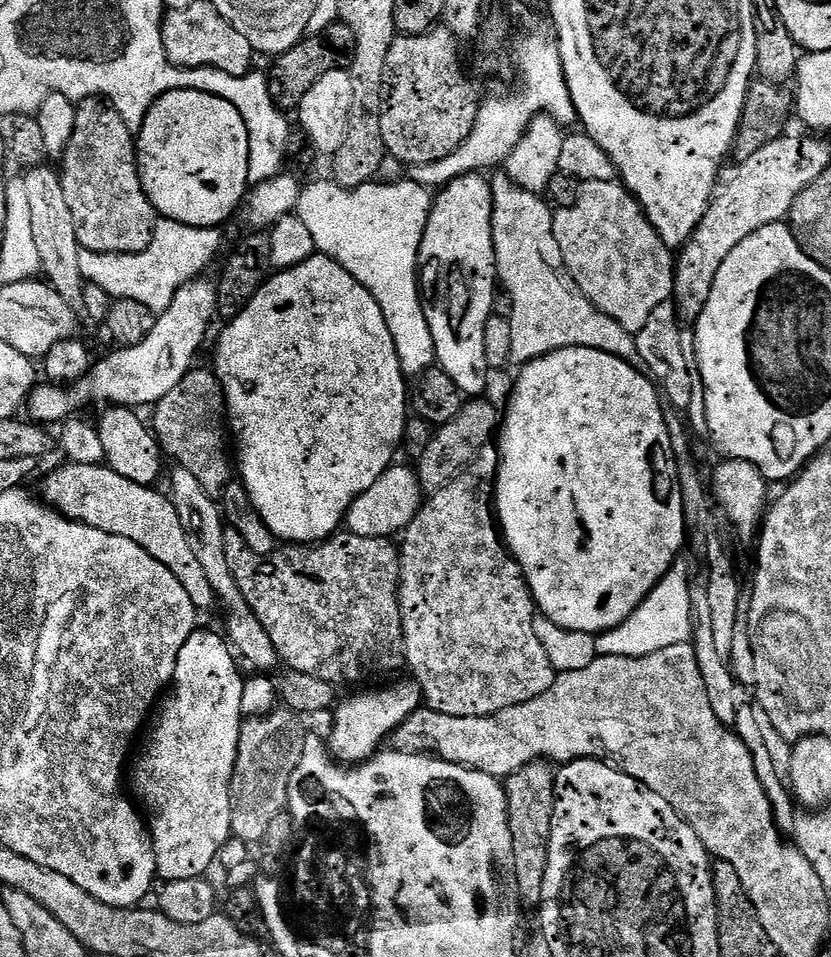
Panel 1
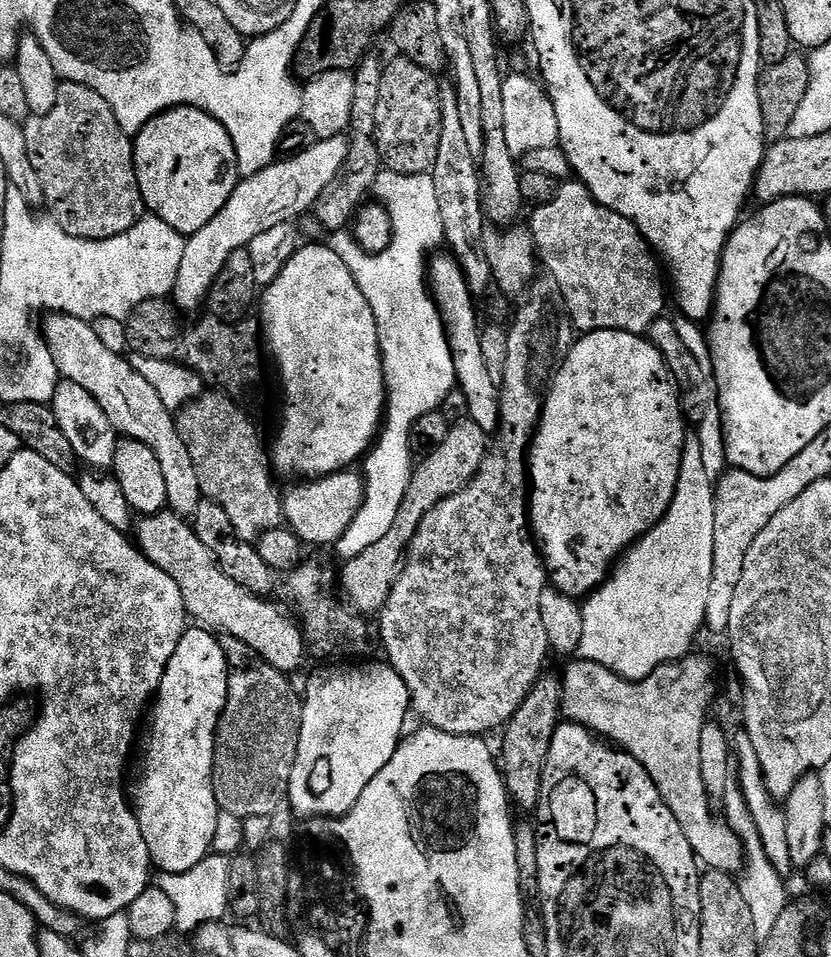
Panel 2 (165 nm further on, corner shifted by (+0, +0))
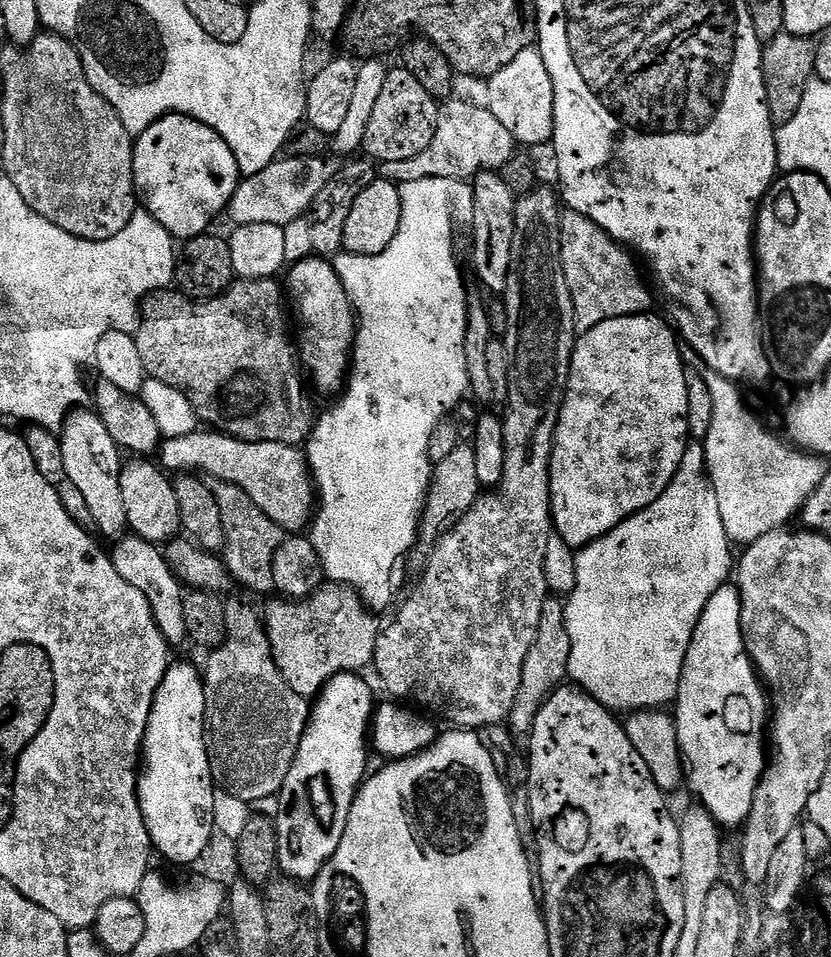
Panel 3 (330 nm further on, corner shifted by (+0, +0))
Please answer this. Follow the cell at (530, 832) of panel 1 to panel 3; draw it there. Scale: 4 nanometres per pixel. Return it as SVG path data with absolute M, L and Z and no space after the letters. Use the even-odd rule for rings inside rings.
M550 598L542 606L542 622L538 622L538 634L526 653L526 662L522 665L522 682L518 682L518 698L514 698L512 713L507 723L517 737L527 737L534 726L538 710L548 701L549 696L569 679L570 666L570 630L566 622L566 604L563 599Z

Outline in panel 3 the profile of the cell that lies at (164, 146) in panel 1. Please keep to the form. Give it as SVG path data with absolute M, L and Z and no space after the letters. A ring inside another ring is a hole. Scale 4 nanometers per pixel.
M173 114L164 116L149 126L142 135L135 137L132 150L134 182L143 211L149 212L157 222L177 241L187 242L195 236L205 235L216 220L216 215L223 213L240 183L240 167L236 165L230 146L210 126L198 122L189 116Z

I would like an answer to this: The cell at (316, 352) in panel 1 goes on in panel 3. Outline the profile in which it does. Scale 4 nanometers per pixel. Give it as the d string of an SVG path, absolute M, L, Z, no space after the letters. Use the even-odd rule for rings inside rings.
M313 254L306 260L295 261L291 268L287 273L286 288L291 295L292 292L296 295L296 308L300 311L300 324L304 327L300 336L298 332L298 352L302 357L303 367L313 385L316 383L324 392L339 393L350 371L350 357L358 327L358 317L352 301L346 294L336 273L336 265L331 259Z

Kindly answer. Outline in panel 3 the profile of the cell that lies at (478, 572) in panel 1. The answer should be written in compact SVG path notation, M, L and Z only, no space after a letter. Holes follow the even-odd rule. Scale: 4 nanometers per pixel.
M537 186L523 193L516 202L510 278L502 293L508 307L508 328L502 339L510 358L508 409L502 412L506 434L506 466L502 470L502 480L479 496L474 506L470 506L470 510L436 541L420 585L389 622L388 629L385 632L383 629L376 637L374 669L385 690L392 695L389 697L421 704L416 706L437 712L452 723L449 725L460 730L479 730L507 721L514 698L518 698L518 682L522 682L526 653L534 642L534 634L538 634L538 622L542 622L542 606L550 599L546 586L546 542L554 529L548 467L564 391L568 389L572 351L578 339L572 295L560 261L562 200L553 192Z

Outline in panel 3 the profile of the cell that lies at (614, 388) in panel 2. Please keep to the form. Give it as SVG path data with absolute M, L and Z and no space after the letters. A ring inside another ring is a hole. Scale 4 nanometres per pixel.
M663 315L623 316L610 318L594 330L579 333L576 348L572 351L572 365L568 375L568 389L564 391L564 404L560 407L560 420L556 423L556 433L552 443L550 458L550 494L552 495L552 526L555 535L562 538L573 550L585 548L593 540L602 538L610 530L614 530L622 522L626 522L634 514L646 510L670 486L678 466L682 462L682 454L686 454L690 443L688 435L688 395L686 394L686 378L689 373L684 369L684 360L680 357L681 345L673 325Z

